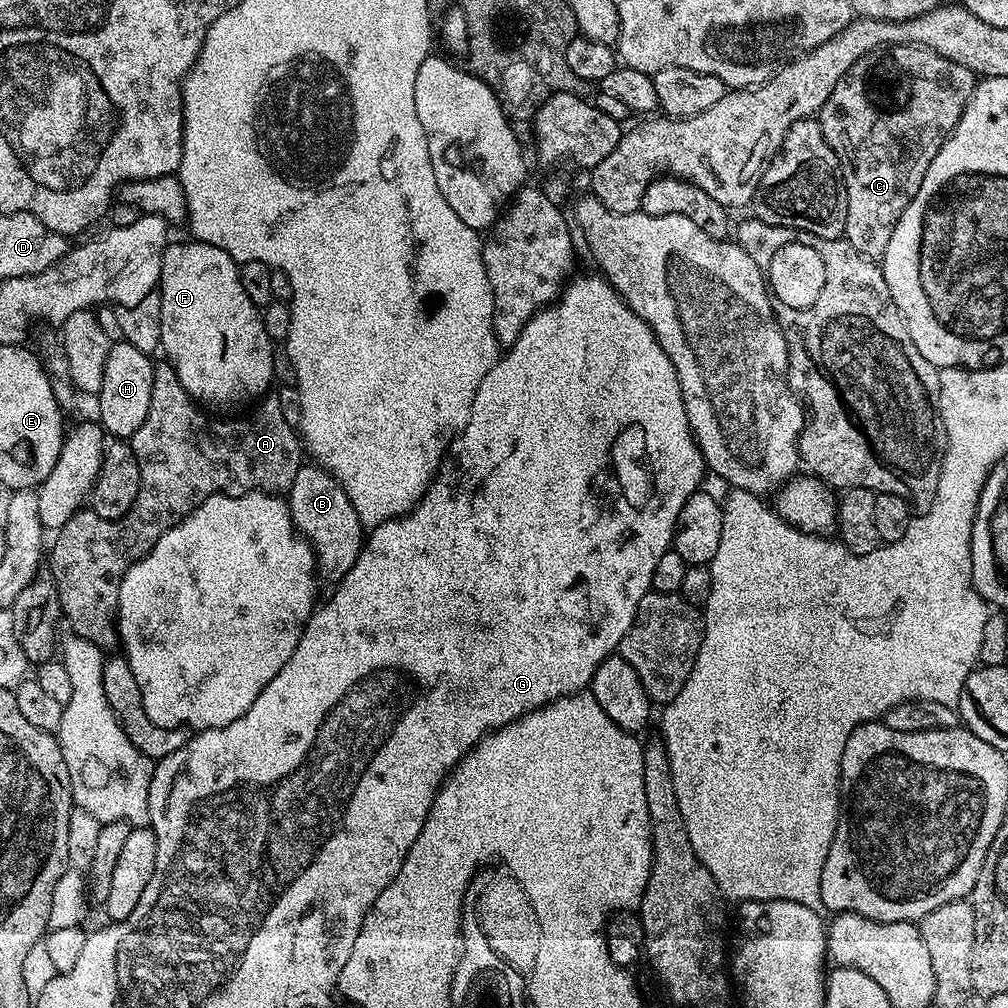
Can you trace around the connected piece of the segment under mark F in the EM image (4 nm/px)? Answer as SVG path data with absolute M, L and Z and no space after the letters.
M169 243L162 258L158 285L162 298L160 348L168 355L167 363L178 374L178 382L197 401L205 400L208 404L255 401L274 384L274 342L266 334L261 309L246 298L237 261L230 254L209 244L191 243Z

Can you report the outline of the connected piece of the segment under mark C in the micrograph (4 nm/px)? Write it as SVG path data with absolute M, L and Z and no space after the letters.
M904 46L897 52L900 52L896 56L900 80L908 91L905 104L884 104L884 56L883 51L877 50L858 58L858 62L850 66L818 113L820 129L838 158L846 186L848 205L843 239L869 258L883 257L886 246L890 246L890 234L894 234L898 218L902 218L906 206L910 206L914 194L918 194L918 186L922 186L930 162L934 162L938 150L956 129L978 83L969 68L958 66L958 62L950 62L950 58L942 58L937 52L915 46Z

